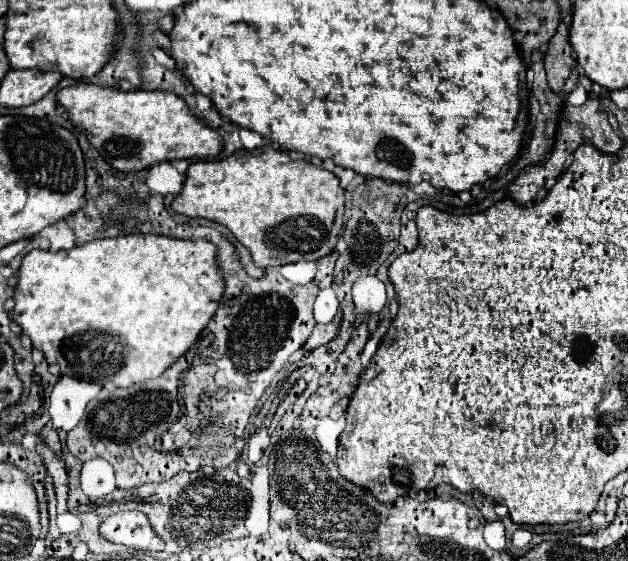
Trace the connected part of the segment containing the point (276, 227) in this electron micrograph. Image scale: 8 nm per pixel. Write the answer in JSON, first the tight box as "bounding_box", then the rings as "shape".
{"bounding_box":[172,146,344,268],"shape":[[[266,146],[252,152],[238,150],[222,160],[190,164],[184,190],[176,196],[172,208],[184,216],[208,218],[226,226],[234,238],[250,250],[256,266],[270,268],[328,256],[338,242],[338,232],[344,222],[344,202],[344,188],[340,188],[340,182],[332,172],[306,160],[292,160],[286,152]]]}

